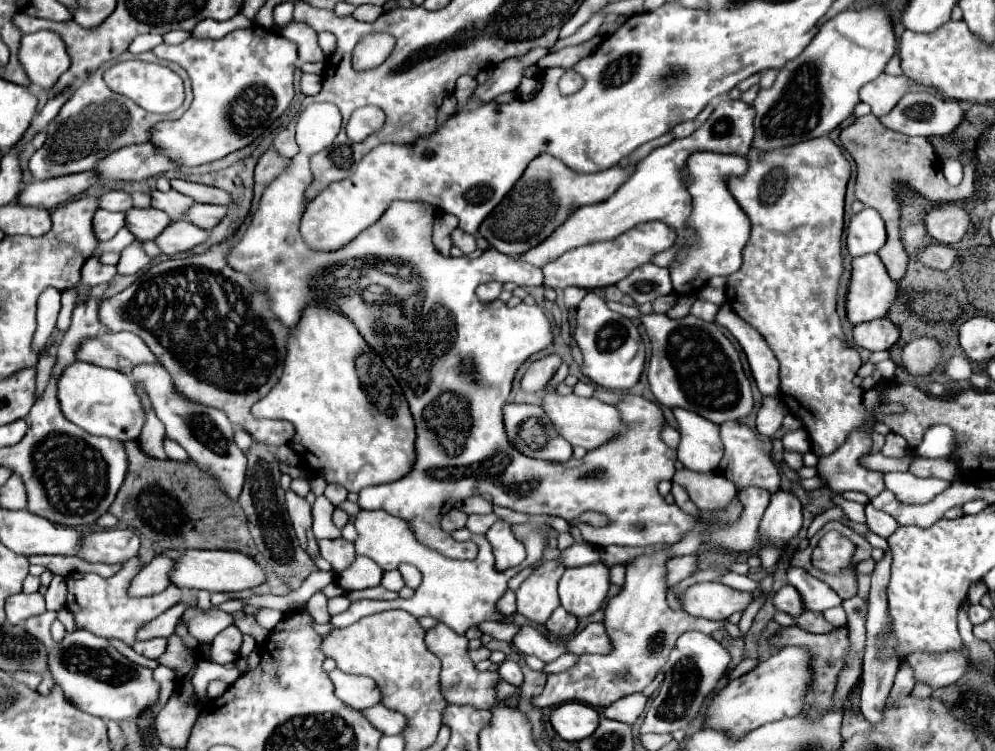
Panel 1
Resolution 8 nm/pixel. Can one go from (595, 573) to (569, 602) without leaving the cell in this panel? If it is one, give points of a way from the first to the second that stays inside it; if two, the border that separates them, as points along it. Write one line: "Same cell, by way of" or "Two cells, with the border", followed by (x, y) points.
Same cell, by way of (582, 589), (567, 593)

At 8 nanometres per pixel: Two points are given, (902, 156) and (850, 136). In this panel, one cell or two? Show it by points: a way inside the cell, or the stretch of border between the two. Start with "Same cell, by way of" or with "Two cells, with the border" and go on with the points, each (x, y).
Same cell, by way of (877, 139)

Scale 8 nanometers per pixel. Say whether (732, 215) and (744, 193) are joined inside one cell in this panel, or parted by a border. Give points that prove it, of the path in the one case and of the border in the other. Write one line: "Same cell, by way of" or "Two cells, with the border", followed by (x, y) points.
Two cells, with the border (751, 223), (745, 212), (735, 201), (733, 195), (731, 195), (727, 184)

